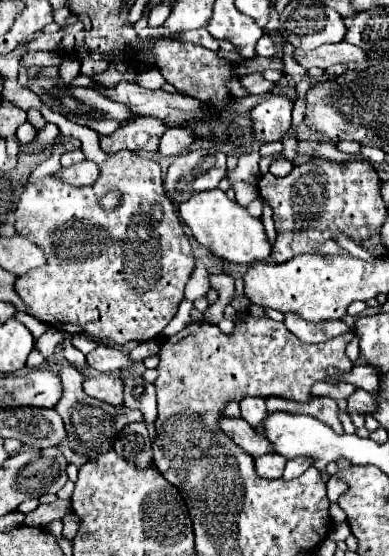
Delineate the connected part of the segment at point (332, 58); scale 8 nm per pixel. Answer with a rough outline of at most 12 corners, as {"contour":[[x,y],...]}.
{"contour":[[348,42],[296,50],[300,66],[322,70],[334,64],[368,68],[368,54]]}

